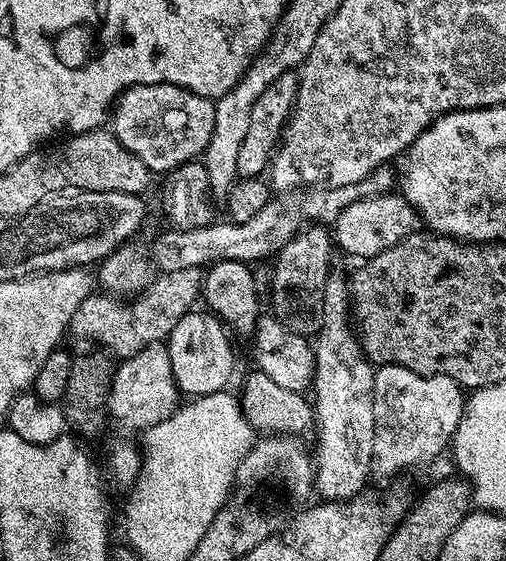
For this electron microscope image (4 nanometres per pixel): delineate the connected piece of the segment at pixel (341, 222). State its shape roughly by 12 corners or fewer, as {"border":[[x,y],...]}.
{"border":[[395,193],[358,199],[333,224],[358,259],[399,244],[419,225]]}

